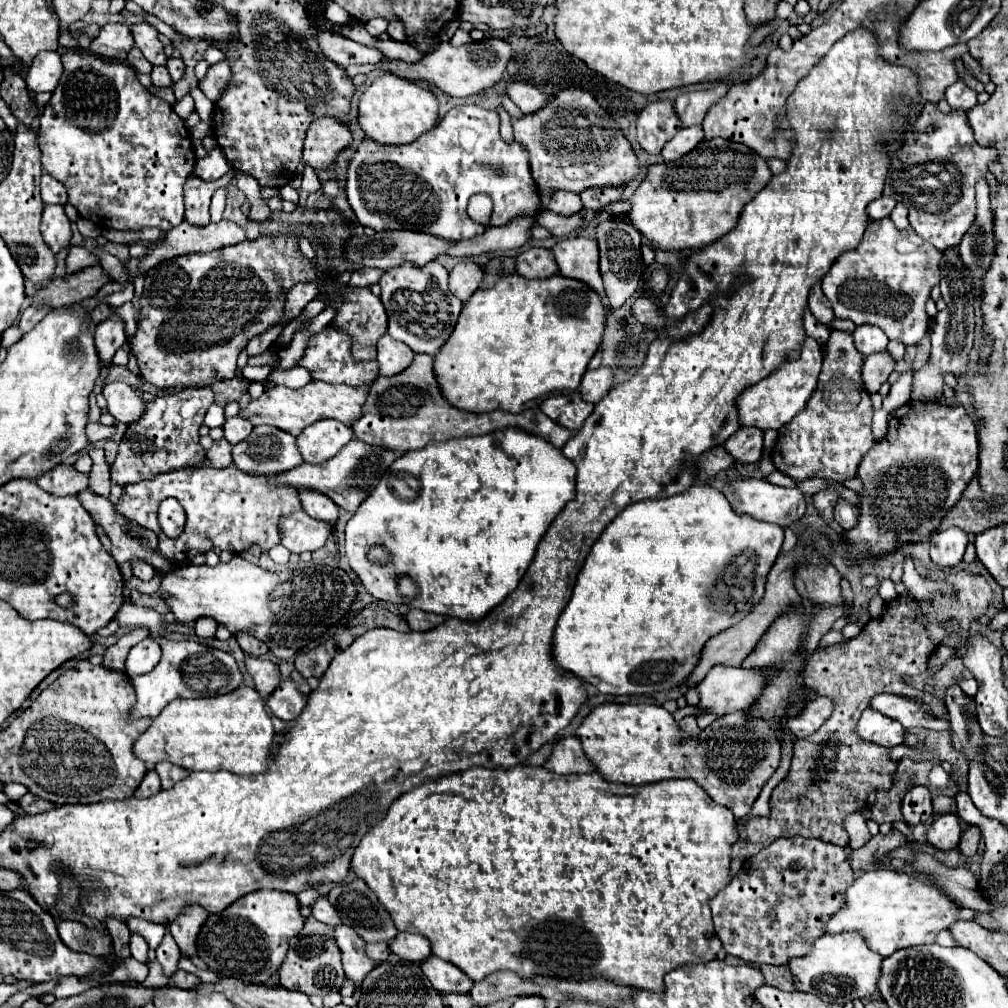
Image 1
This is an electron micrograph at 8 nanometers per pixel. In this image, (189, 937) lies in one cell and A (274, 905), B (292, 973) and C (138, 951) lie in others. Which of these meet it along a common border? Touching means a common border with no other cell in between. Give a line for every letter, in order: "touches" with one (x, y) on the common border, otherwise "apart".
A: touches (196, 934)
B: apart
C: apart

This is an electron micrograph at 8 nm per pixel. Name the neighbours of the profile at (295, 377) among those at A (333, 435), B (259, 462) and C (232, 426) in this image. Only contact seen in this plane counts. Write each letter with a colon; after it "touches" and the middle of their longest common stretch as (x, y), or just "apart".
A: apart
B: apart
C: apart

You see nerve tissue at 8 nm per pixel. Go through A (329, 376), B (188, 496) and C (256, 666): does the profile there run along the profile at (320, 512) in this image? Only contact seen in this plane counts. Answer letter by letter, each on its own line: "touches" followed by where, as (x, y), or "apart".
A: apart
B: touches (299, 499)
C: apart

